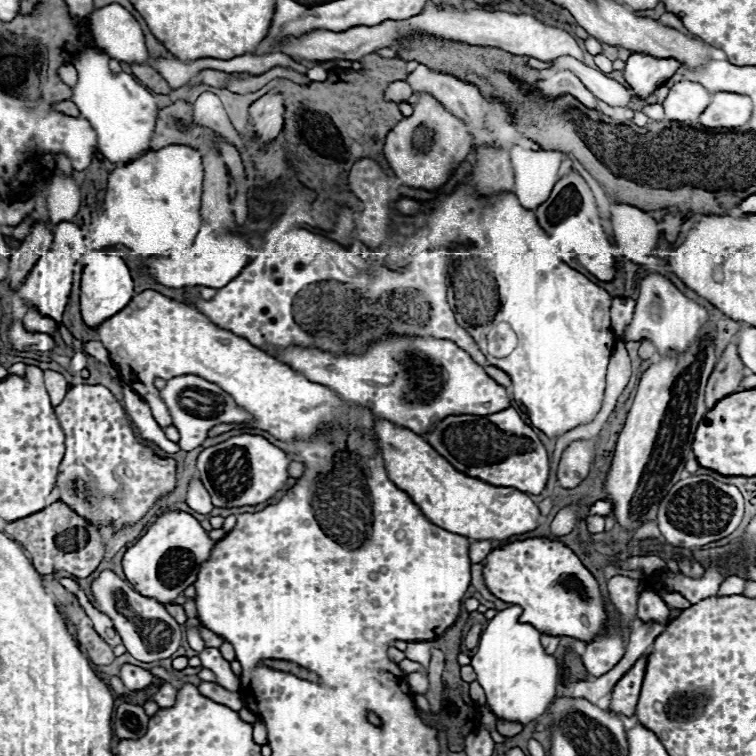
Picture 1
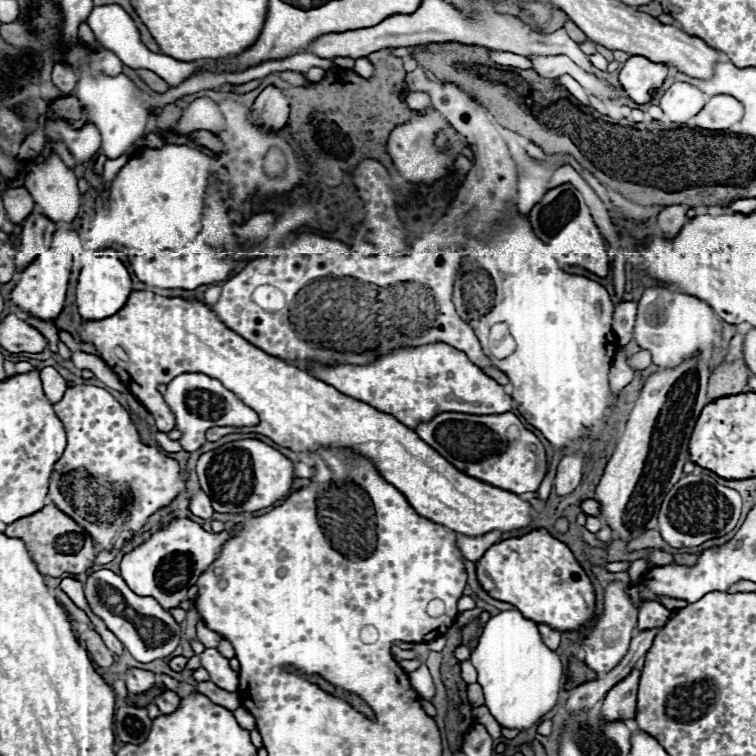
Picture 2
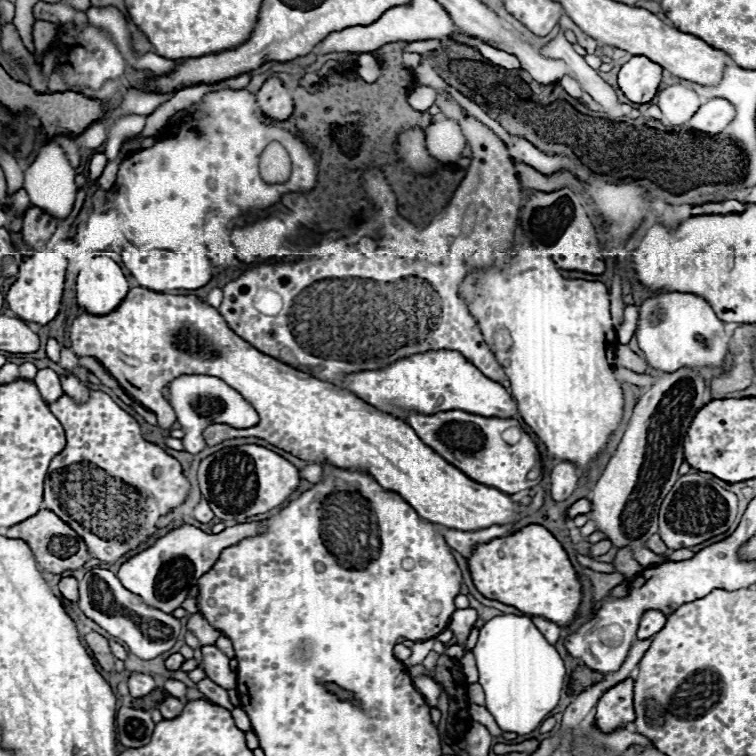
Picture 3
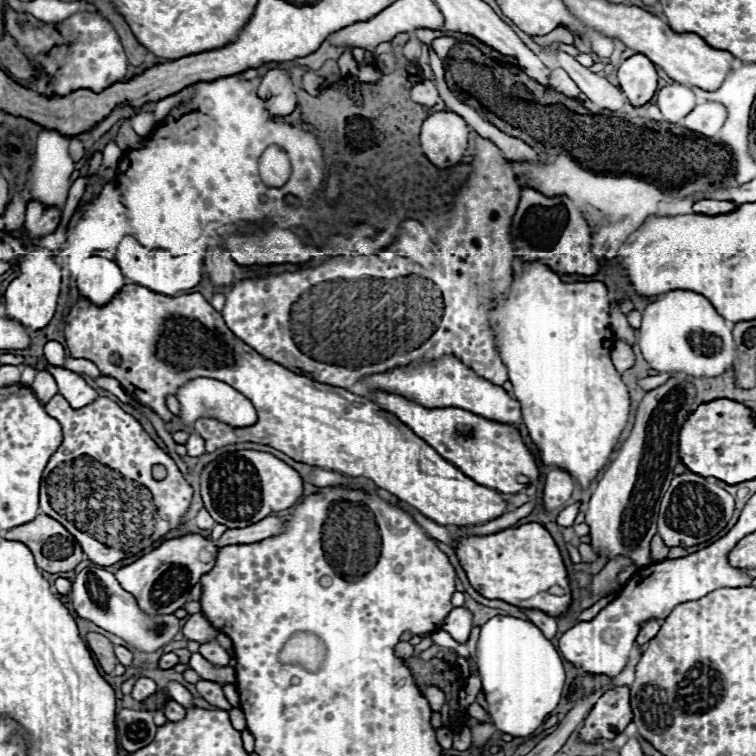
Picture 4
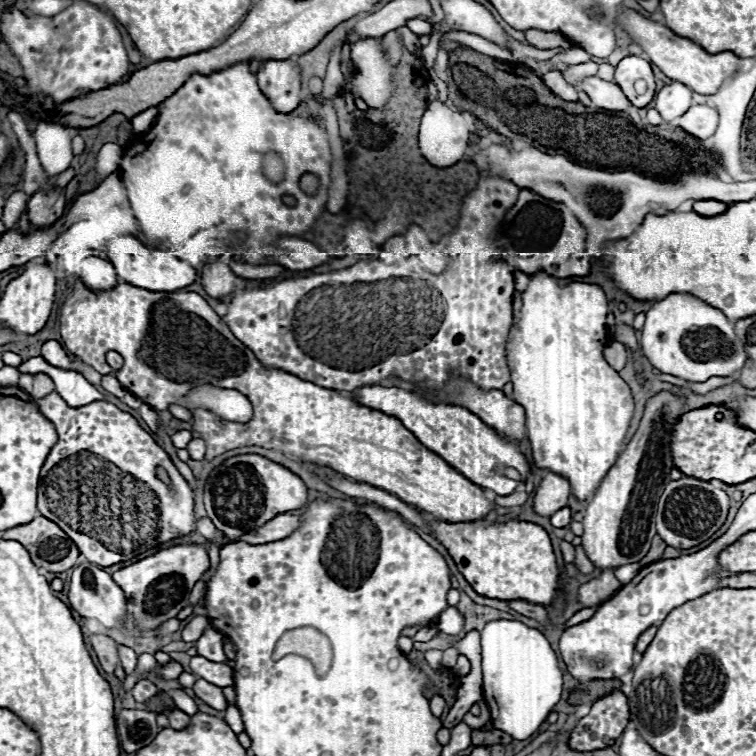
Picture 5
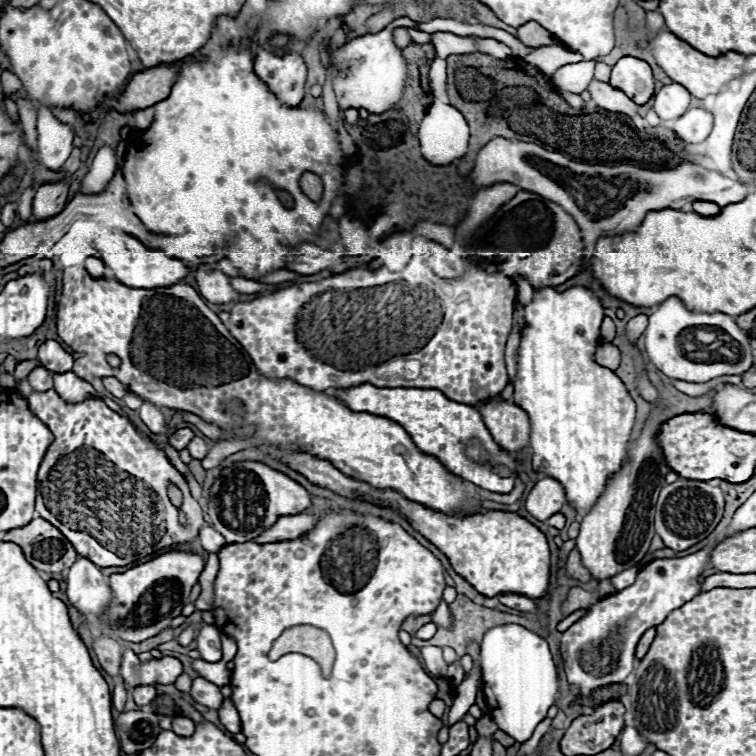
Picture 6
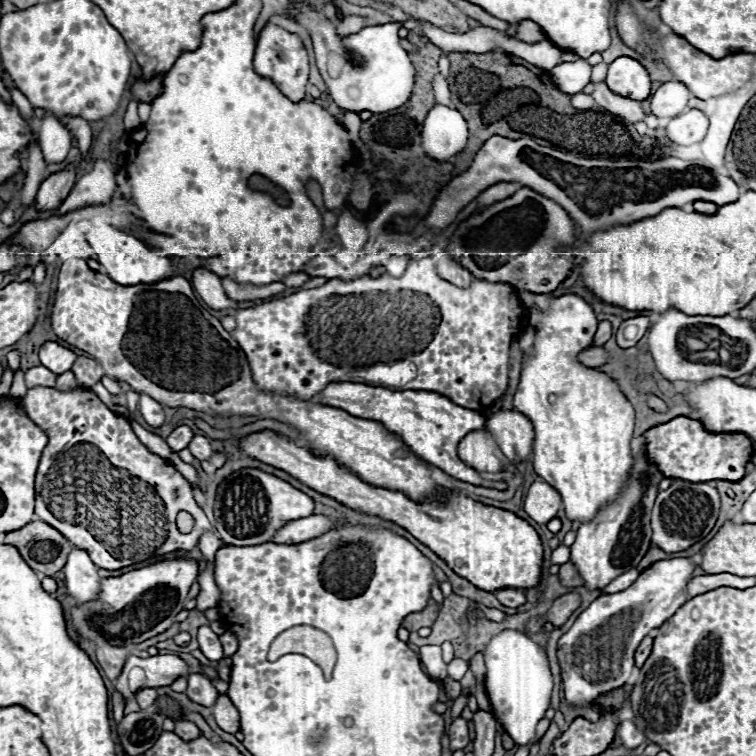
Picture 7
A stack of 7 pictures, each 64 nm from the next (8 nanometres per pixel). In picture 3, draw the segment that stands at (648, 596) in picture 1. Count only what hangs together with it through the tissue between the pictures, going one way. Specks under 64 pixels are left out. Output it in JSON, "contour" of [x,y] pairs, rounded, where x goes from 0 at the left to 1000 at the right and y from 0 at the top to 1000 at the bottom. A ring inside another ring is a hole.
{"contour":[[[854,807],[847,817],[847,831],[844,831],[844,844],[860,844],[868,836],[873,836],[873,831],[878,831],[881,825],[881,812],[873,807]]]}

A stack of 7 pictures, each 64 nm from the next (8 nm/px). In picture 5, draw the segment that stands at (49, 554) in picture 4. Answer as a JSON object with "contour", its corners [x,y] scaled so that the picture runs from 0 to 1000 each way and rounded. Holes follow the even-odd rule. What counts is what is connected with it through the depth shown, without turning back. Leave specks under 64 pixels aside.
{"contour":[[[58,683],[8,701],[3,712],[32,720],[42,743],[63,757],[87,757],[101,749],[106,738],[101,720],[87,709],[87,704]]]}

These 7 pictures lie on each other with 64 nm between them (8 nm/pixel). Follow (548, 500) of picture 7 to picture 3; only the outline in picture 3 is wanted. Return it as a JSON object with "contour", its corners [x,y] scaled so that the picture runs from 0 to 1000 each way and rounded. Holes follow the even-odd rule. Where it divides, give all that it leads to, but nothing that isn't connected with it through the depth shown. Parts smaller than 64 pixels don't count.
{"contour":[[[741,611],[733,616],[728,627],[728,653],[733,661],[746,661],[751,659],[765,640],[765,627],[762,627],[762,614],[759,611]]]}

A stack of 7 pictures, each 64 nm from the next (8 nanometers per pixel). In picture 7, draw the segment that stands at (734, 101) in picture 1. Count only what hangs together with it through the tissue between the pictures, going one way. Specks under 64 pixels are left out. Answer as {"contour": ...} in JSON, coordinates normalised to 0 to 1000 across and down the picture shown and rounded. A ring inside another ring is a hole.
{"contour":[[[913,143],[913,146],[902,148],[899,153],[894,153],[892,159],[886,159],[886,164],[881,167],[881,180],[886,183],[889,190],[910,193],[910,190],[921,190],[921,188],[931,185],[937,167],[939,167],[939,161],[937,161],[934,151],[921,143]]]}

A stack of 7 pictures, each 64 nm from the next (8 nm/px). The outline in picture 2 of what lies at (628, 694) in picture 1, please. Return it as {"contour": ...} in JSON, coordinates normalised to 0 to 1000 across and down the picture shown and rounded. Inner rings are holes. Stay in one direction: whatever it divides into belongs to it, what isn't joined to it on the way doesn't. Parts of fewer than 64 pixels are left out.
{"contour":[[[839,884],[820,905],[815,905],[799,923],[796,950],[799,952],[831,952],[841,942],[841,918],[844,918],[847,886]]]}

